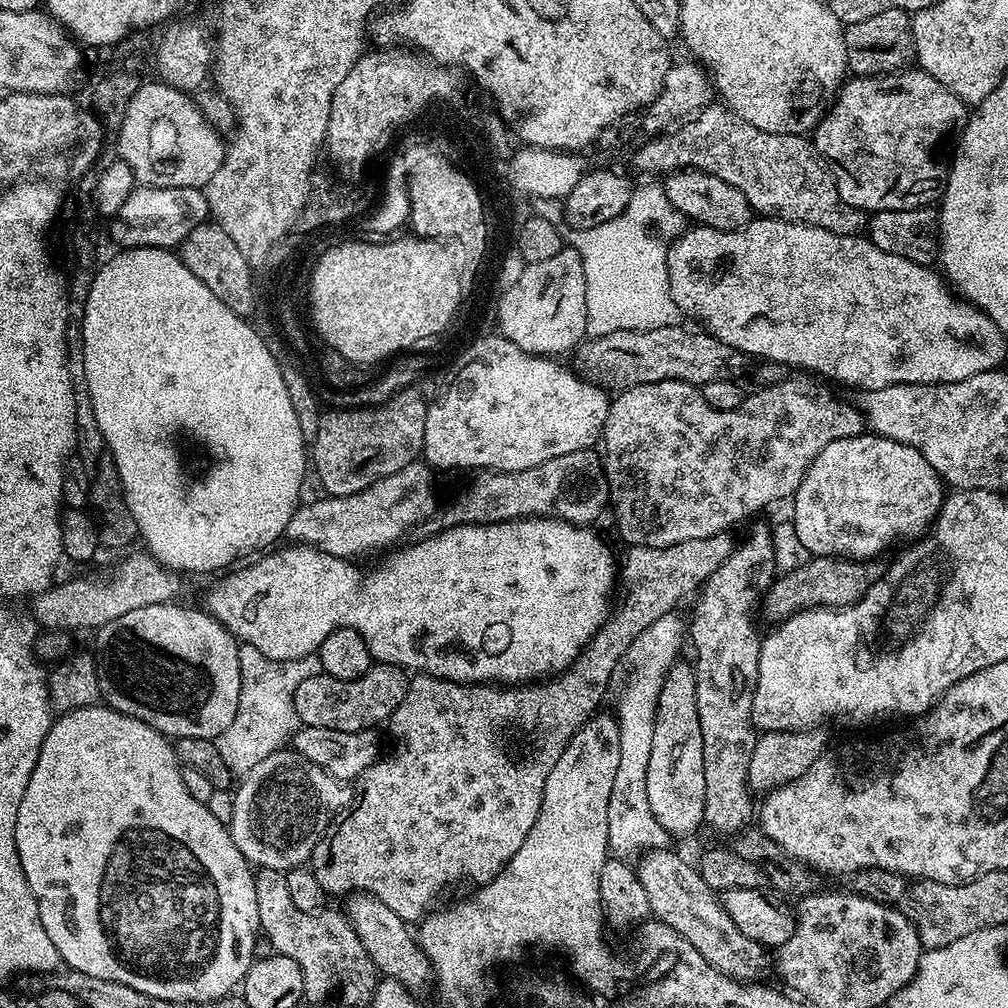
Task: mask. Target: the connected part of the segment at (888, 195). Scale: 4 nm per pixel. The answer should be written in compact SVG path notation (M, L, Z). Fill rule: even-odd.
M901 70L883 76L853 75L841 87L826 118L814 129L816 151L830 165L838 194L865 214L935 205L946 183L946 164L936 157L936 151L952 131L963 129L970 115L965 104L946 90L942 82L923 70L912 71Z

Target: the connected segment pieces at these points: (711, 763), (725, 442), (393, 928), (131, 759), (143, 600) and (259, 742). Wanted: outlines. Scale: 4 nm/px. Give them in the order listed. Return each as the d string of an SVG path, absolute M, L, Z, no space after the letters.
M756 528L744 541L737 543L730 558L710 574L698 595L696 609L690 617L690 648L696 651L696 701L698 702L698 722L702 726L702 762L706 770L706 806L704 824L716 832L735 834L749 827L754 816L754 794L748 789L750 754L758 739L757 729L752 723L752 703L758 682L758 662L762 632L756 629L758 605L762 597L777 579L778 569L773 544L773 529Z
M804 378L808 380L787 380L769 383L764 386L761 392L745 395L744 401L734 410L718 410L706 402L703 391L697 385L678 382L677 380L663 380L662 382L650 382L642 386L623 389L620 396L611 401L608 405L608 417L604 423L604 434L602 437L602 459L604 462L604 473L608 479L608 498L610 508L616 511L616 520L620 523L620 532L629 541L629 545L650 546L651 548L665 548L666 546L678 546L678 542L690 542L692 538L710 538L719 532L732 530L735 524L743 522L747 516L776 504L779 500L787 501L795 497L798 486L810 470L814 458L830 446L830 442L838 442L842 438L861 435L866 425L863 415L855 403L847 404L839 400L830 389L827 383L816 378Z
M353 892L347 897L348 908L346 915L348 921L354 926L362 946L366 946L366 954L374 962L377 973L381 977L397 980L413 990L421 990L433 979L433 970L424 951L420 949L419 939L414 935L409 925L386 902L374 898L368 892Z
M93 706L90 708L79 708L73 712L66 712L57 715L53 719L50 730L40 747L38 762L34 766L34 774L30 774L30 782L26 782L26 794L22 794L22 806L18 806L18 822L14 822L14 842L18 846L18 858L22 862L22 874L26 874L26 882L38 902L38 918L42 918L42 927L46 929L46 935L50 937L50 942L54 942L54 950L58 950L61 961L67 967L78 970L82 974L94 974L94 978L102 978L110 982L122 982L122 986L130 986L133 990L138 990L142 994L150 994L154 998L162 998L174 1002L178 1006L184 1004L204 1004L211 1005L213 1000L220 1000L229 995L233 990L239 989L244 983L244 976L251 966L256 952L256 936L261 935L260 919L258 918L258 898L254 894L254 875L253 865L243 856L232 841L229 832L229 825L223 824L210 814L206 804L190 798L186 786L182 786L182 765L176 758L176 750L173 741L169 737L163 736L156 728L151 728L146 722L142 722L133 716L127 716L121 712L107 706Z
M151 555L128 556L116 568L116 576L100 576L97 580L68 580L65 584L57 583L55 586L40 592L31 601L32 612L36 615L35 623L41 624L44 630L73 630L72 628L93 628L99 630L104 625L122 618L130 610L138 610L142 606L154 606L155 604L166 604L177 599L180 592L181 577L173 572L171 568L165 568Z
M240 644L238 662L242 678L242 690L238 690L238 714L234 714L234 722L222 730L215 742L218 754L222 754L222 762L226 762L233 777L243 778L267 755L283 749L300 731L302 725L294 706L294 694L306 678L321 675L322 662L316 654L297 660L266 658L262 650L254 650L249 644Z

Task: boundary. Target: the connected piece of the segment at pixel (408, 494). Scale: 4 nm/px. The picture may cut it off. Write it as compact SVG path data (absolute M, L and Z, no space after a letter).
M427 463L407 464L402 470L366 486L366 490L349 496L327 495L322 502L300 504L288 523L287 539L345 558L357 558L363 552L384 548L402 539L435 510L436 484L432 475L433 469Z

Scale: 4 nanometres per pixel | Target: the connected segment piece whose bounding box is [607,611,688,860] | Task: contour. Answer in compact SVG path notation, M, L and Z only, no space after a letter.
M677 611L667 612L652 622L632 640L622 661L632 674L616 710L619 722L619 769L610 790L610 802L607 803L608 846L615 859L632 860L641 852L668 848L672 842L672 837L662 830L650 808L646 769L654 736L658 696L662 692L666 674L674 664L679 663L680 654L688 644L688 624L679 616Z

